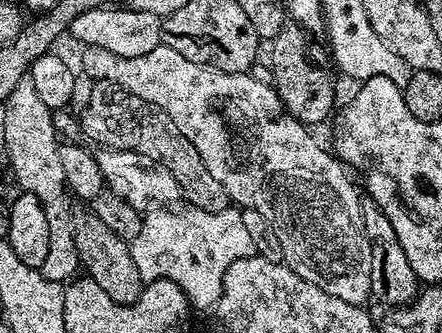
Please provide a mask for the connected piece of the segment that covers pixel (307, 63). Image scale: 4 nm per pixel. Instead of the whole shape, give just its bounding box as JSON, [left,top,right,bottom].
[270,24,335,126]

